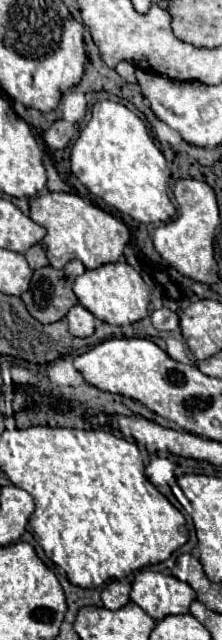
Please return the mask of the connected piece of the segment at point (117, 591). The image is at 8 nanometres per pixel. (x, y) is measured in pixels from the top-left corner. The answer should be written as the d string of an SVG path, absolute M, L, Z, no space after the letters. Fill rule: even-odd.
M118 580L108 582L102 590L102 602L108 610L118 610L130 602L130 586Z

